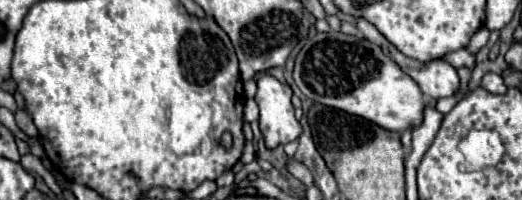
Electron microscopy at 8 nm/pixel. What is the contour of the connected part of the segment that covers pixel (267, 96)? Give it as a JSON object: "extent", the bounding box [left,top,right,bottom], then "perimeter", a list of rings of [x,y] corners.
{"extent":[254,74,302,148],"perimeter":[[[264,74],[258,80],[258,92],[254,100],[260,108],[260,130],[268,148],[292,142],[302,132],[298,120],[294,118],[294,106],[290,98],[290,86],[280,84],[274,76]]]}

